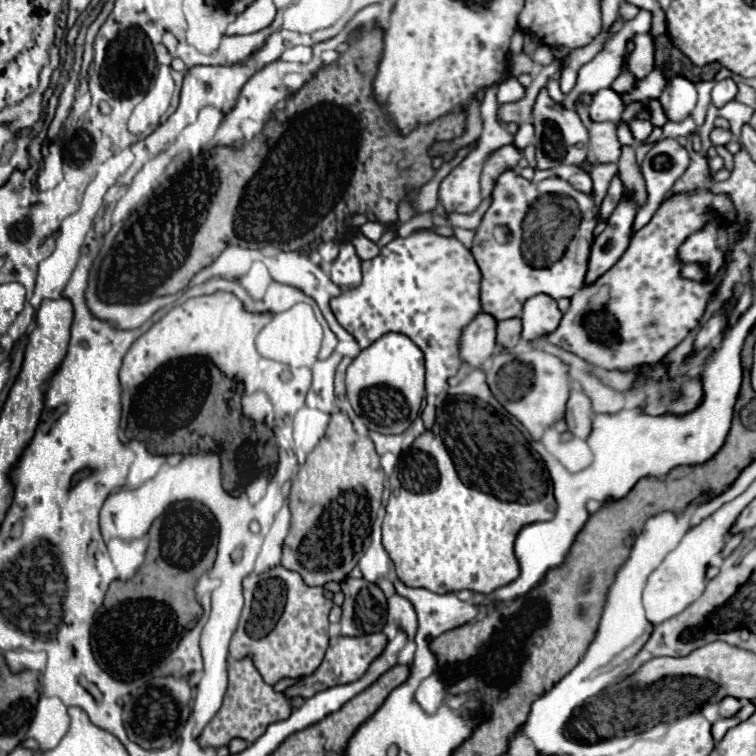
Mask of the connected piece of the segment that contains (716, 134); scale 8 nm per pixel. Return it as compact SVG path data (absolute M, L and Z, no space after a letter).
M714 128L712 134L710 134L710 140L714 146L726 146L730 140L732 140L732 132L730 130L724 130L724 128Z

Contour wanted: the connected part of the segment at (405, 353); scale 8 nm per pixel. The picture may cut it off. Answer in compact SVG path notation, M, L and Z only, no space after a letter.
M384 334L372 346L364 348L358 358L346 370L346 392L354 412L366 420L368 430L380 434L402 434L418 416L420 402L424 398L424 354L422 350L404 334Z

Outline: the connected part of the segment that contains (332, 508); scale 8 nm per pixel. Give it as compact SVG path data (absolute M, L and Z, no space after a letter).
M342 412L332 414L324 438L308 454L306 462L300 466L298 474L292 478L292 488L288 496L292 522L290 522L288 538L282 548L282 566L298 572L308 586L324 586L328 582L342 582L360 560L360 556L356 554L362 554L360 546L364 544L364 538L366 538L364 530L370 530L372 522L376 520L382 490L384 490L384 472L382 472L380 456L372 440L366 436L358 436L346 414Z

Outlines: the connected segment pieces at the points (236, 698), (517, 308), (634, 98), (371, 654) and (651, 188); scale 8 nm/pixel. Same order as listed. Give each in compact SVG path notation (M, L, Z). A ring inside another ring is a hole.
M242 658L242 660L230 660L228 664L228 690L224 696L224 704L218 710L218 714L206 724L206 728L200 734L200 746L202 748L220 748L228 746L232 738L242 738L248 744L252 744L272 722L280 722L292 714L294 706L292 700L276 692L272 686L268 686L260 672L256 670L252 658Z
M508 170L498 178L492 198L494 198L492 206L484 214L484 218L476 230L476 238L474 238L474 246L472 246L474 260L482 272L482 292L480 292L482 312L494 316L494 320L500 322L500 320L508 320L508 318L520 318L524 302L536 294L548 294L554 300L572 298L576 294L576 290L582 286L586 270L588 270L590 246L592 246L592 238L594 238L594 228L598 224L598 206L594 204L594 200L588 194L578 192L576 188L572 188L568 182L564 182L560 178L550 178L550 180L544 180L542 184L540 182L534 184L534 182L528 182L522 176L518 176L514 170ZM542 194L560 194L560 196L574 198L580 208L582 220L580 220L576 236L568 244L568 250L554 266L530 268L524 262L522 252L520 252L522 222L524 222L526 212L532 208L532 204Z
M654 68L646 78L636 80L632 90L628 90L620 96L624 98L624 106L628 106L632 102L648 102L648 100L656 100L664 86L666 86L664 72L660 68Z
M376 632L376 634L366 634L366 636L358 636L358 638L348 638L348 636L336 636L336 638L330 638L330 646L326 650L326 656L320 664L320 668L310 674L310 676L304 676L298 680L298 684L294 684L292 688L286 690L286 694L290 698L312 698L316 692L320 690L326 690L330 686L336 686L336 684L348 684L348 682L356 682L356 678L362 678L368 670L368 666L384 652L388 644L388 638L382 634L382 632Z
M660 140L656 142L650 152L646 154L642 162L642 174L646 180L646 192L648 200L646 204L638 210L634 230L640 230L650 222L666 194L672 190L674 182L686 172L690 164L690 156L684 146L680 146L676 140Z

